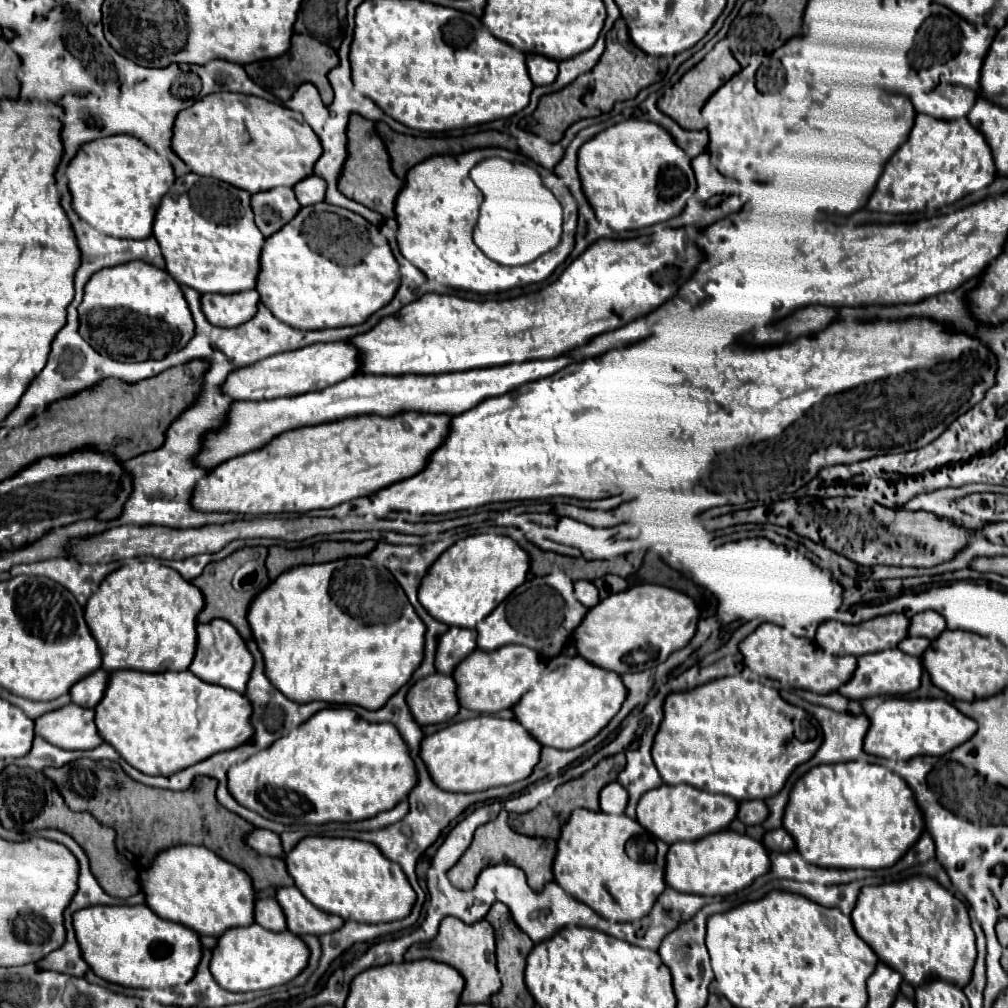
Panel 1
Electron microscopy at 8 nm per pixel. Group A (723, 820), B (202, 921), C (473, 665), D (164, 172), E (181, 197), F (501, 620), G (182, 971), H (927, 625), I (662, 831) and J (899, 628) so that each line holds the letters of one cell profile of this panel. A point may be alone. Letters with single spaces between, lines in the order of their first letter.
A I
B
C
D
E
F
G
H
J

